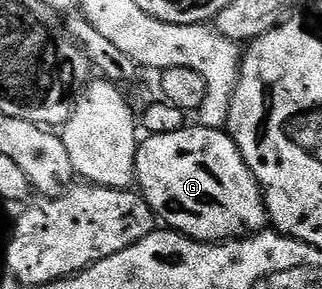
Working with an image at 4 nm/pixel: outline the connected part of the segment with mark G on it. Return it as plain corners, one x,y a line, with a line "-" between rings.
199,124
189,125
178,132
166,132
166,136
147,135
136,147
136,180
135,185
142,195
144,202
152,209
153,214
167,229
177,230
187,238
194,238
197,242
227,242
237,238
247,238
253,234
261,233
269,225
268,209
264,207
264,194
256,183
256,178
250,172
246,160
238,152
234,140
224,130
211,130

